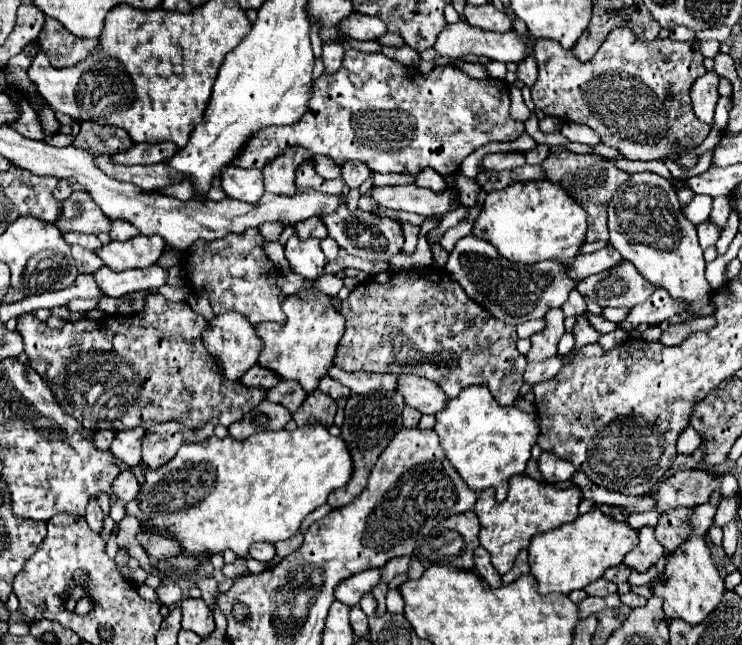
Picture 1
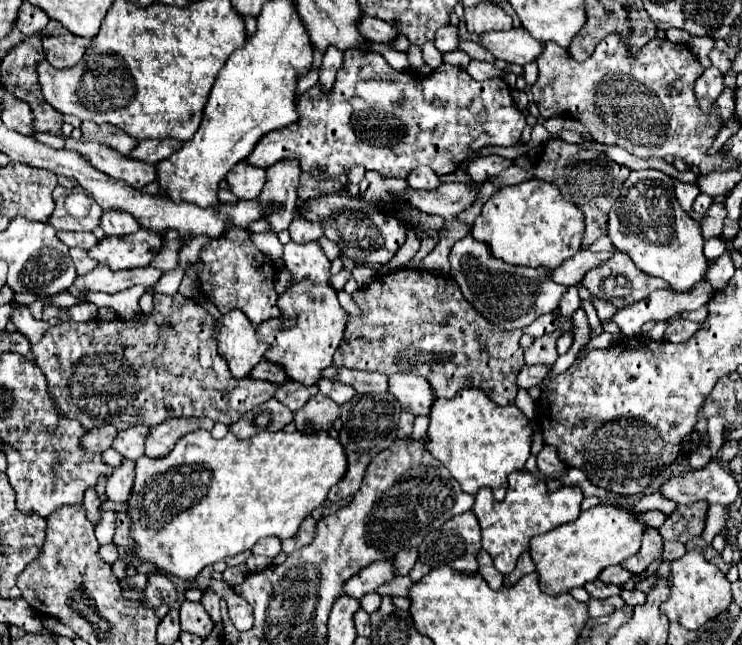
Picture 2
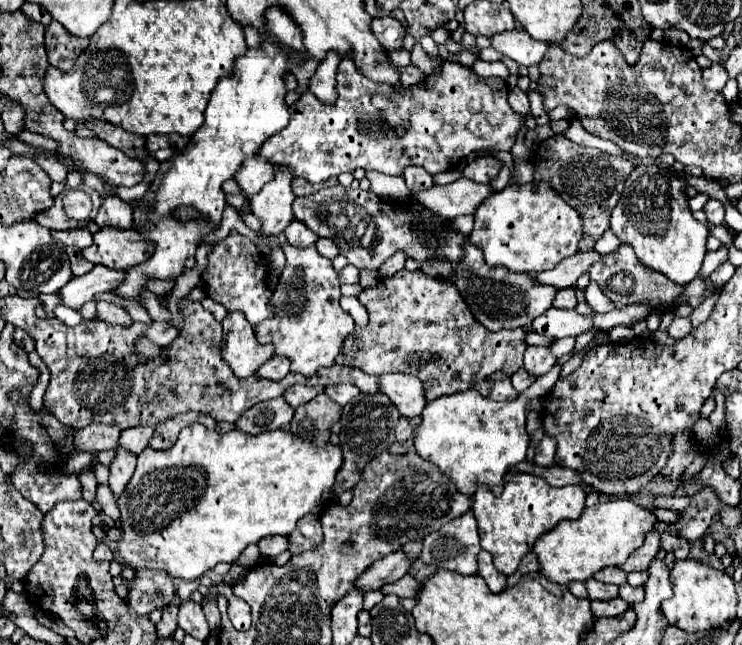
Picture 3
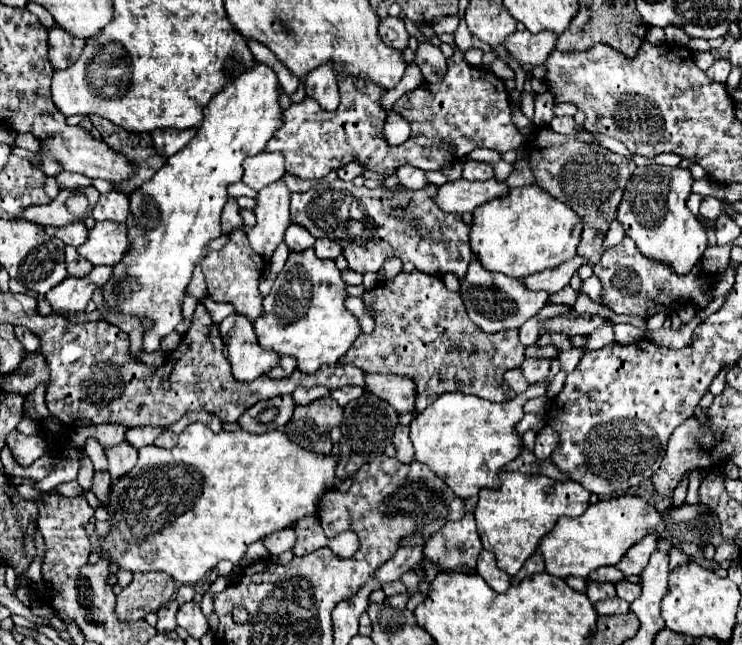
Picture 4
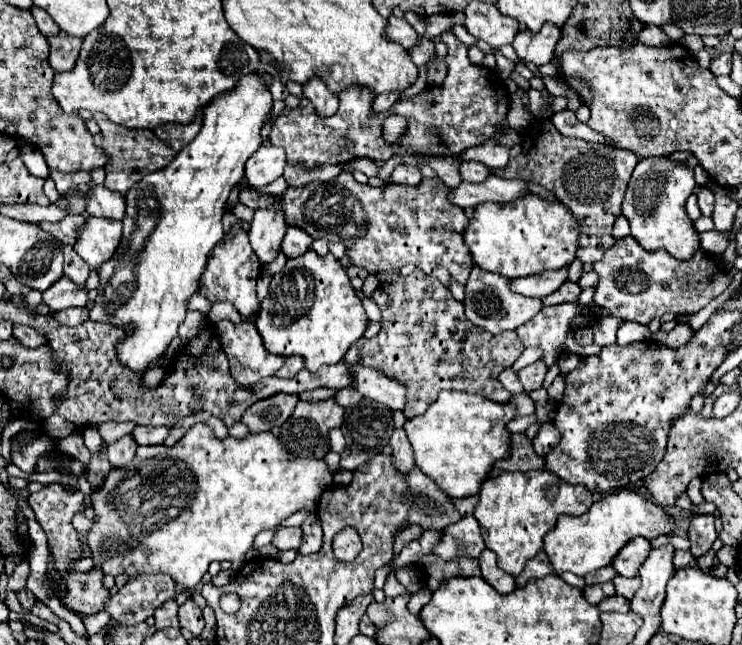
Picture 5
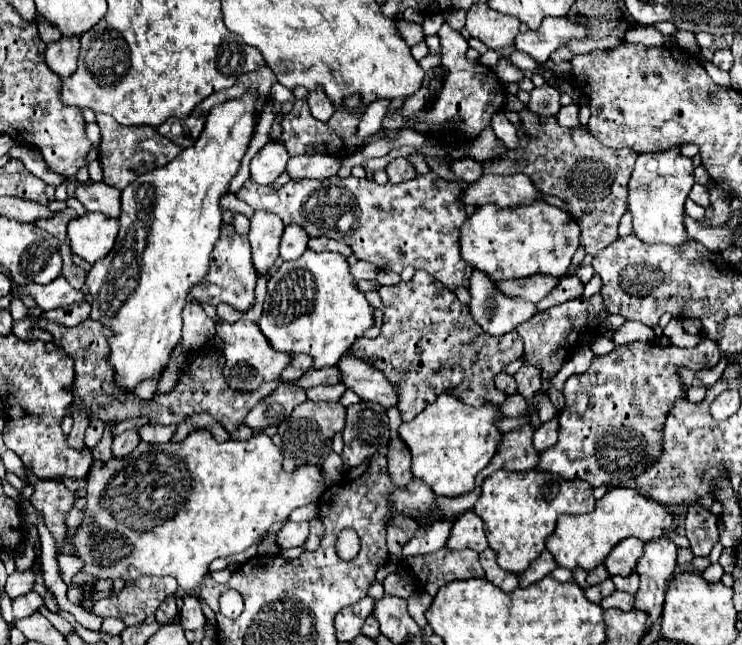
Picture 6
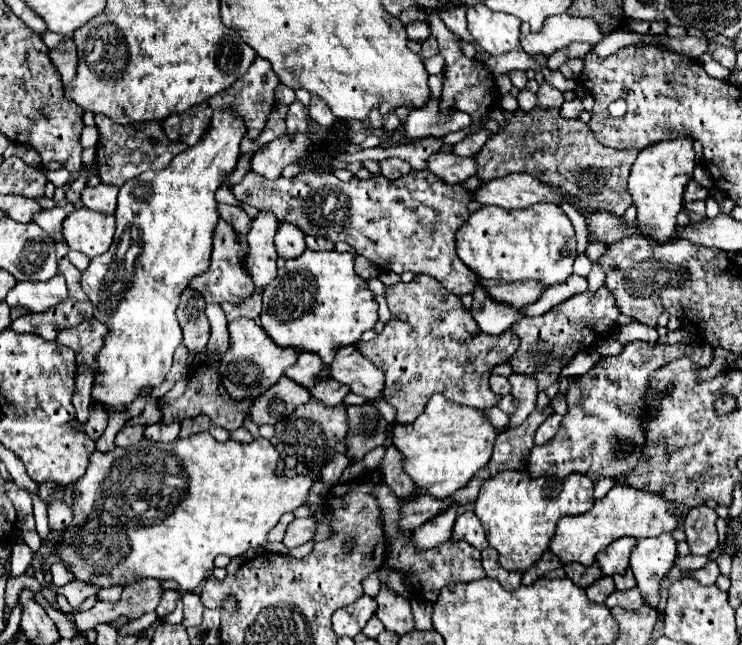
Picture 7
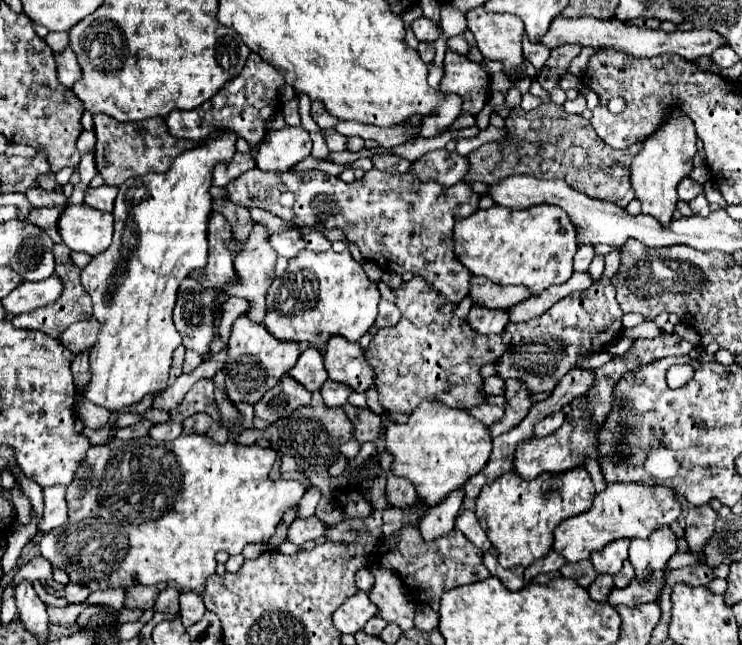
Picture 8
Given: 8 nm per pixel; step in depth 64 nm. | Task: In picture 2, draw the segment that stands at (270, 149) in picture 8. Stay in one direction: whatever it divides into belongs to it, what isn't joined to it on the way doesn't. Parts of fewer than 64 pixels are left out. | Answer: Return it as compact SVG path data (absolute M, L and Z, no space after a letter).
M240 162L228 172L226 184L236 198L256 200L264 188L264 182L266 182L264 174L266 174L264 168L250 168L248 164Z

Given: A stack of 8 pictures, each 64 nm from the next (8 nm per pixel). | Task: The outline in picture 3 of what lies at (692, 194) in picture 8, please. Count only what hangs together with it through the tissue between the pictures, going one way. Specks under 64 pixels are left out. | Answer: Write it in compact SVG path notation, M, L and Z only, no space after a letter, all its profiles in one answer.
M710 200L704 208L704 214L710 222L710 226L718 226L718 224L724 224L724 214L726 214L726 208L722 202L718 200Z

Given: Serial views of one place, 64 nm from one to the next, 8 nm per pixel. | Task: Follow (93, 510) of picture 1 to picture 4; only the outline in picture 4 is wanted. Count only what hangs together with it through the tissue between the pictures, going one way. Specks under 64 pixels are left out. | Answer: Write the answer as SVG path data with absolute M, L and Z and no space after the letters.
M82 454L82 466L80 466L80 472L78 472L78 484L82 486L84 492L88 492L92 488L92 478L94 478L94 468L92 468L92 462L86 454Z

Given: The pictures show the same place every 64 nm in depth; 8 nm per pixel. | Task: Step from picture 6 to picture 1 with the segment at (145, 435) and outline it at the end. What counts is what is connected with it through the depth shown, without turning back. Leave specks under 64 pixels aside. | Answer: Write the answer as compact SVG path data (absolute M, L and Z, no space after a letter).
M134 428L134 430L126 430L126 432L116 432L114 442L110 446L110 452L120 458L126 466L136 466L140 464L140 448L142 448L142 436L144 430L142 428Z

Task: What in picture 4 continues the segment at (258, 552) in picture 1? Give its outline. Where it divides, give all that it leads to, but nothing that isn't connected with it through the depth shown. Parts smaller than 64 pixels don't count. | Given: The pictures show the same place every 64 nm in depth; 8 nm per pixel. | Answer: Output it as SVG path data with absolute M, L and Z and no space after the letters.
M286 528L282 532L274 532L274 534L266 536L266 538L262 538L262 544L266 546L266 550L270 554L274 554L274 556L278 556L278 554L282 554L286 550L292 550L294 542L296 542L294 528Z

